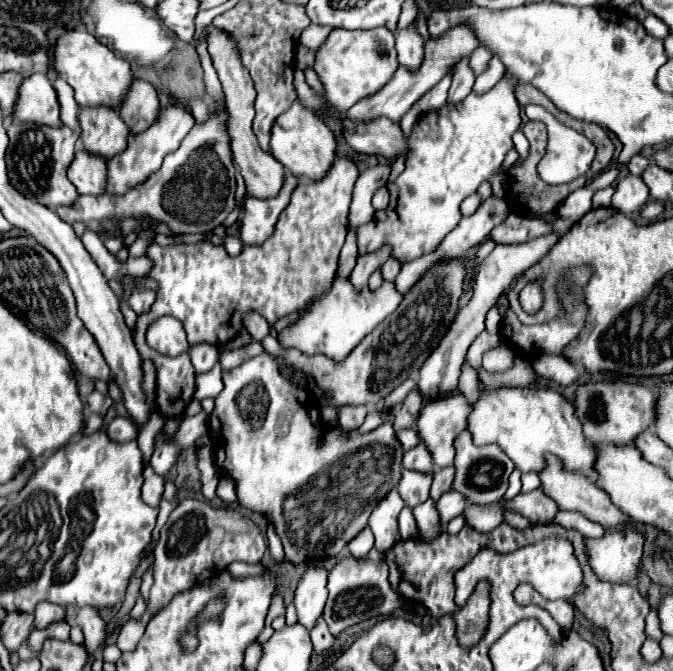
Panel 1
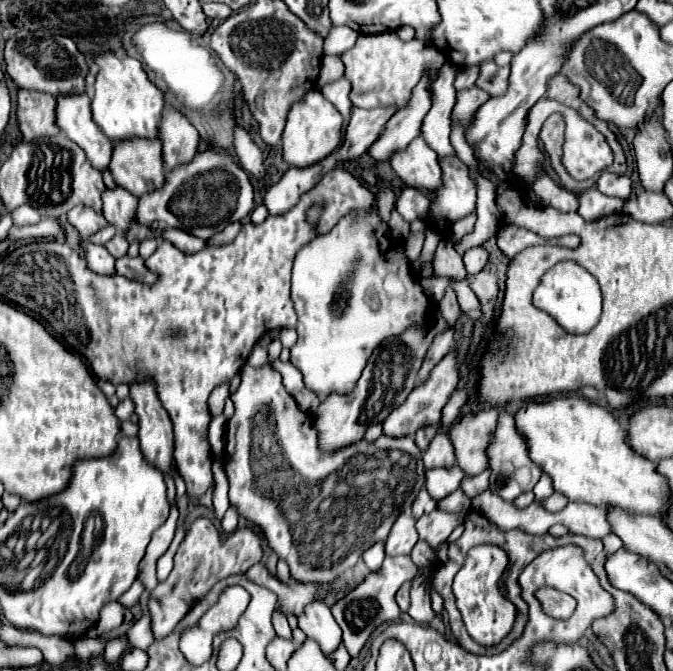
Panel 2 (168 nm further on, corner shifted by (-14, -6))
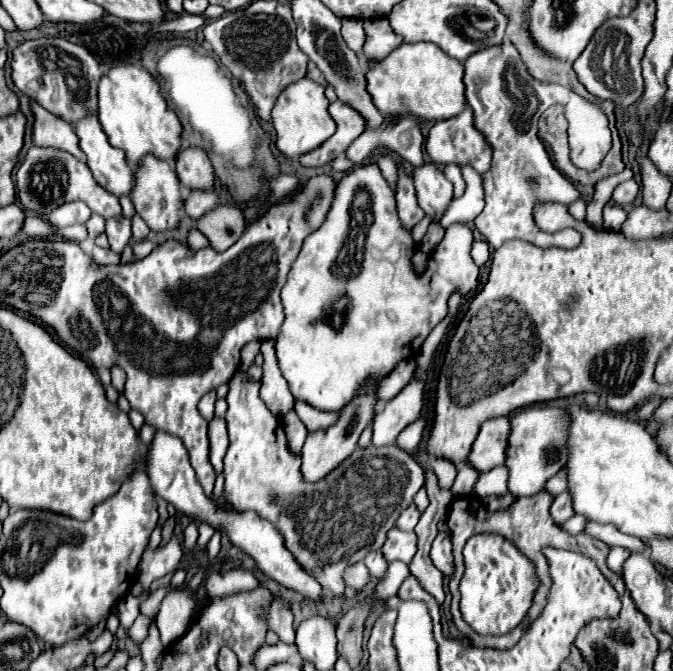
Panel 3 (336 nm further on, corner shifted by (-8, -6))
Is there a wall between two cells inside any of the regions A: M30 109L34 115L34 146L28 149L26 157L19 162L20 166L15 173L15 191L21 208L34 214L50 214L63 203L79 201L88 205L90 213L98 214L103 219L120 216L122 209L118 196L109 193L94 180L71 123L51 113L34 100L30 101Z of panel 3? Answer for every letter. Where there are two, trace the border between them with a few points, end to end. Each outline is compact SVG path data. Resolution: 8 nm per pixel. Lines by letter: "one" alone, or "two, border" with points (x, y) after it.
A: two, border (34, 146), (59, 148), (83, 159)

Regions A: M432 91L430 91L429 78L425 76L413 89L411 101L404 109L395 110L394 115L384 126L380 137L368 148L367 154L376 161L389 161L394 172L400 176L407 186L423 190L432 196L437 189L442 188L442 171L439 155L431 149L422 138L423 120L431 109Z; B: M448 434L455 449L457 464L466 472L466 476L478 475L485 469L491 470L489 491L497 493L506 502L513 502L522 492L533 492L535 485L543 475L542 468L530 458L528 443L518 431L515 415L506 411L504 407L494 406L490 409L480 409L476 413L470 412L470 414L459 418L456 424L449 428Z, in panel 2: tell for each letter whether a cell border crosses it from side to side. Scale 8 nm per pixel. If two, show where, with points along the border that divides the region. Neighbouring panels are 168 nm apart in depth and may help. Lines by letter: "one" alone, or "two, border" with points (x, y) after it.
A: two, border (420, 135), (416, 136), (405, 148), (396, 151), (389, 160)
B: two, border (499, 408), (497, 425), (486, 448), (489, 468)

